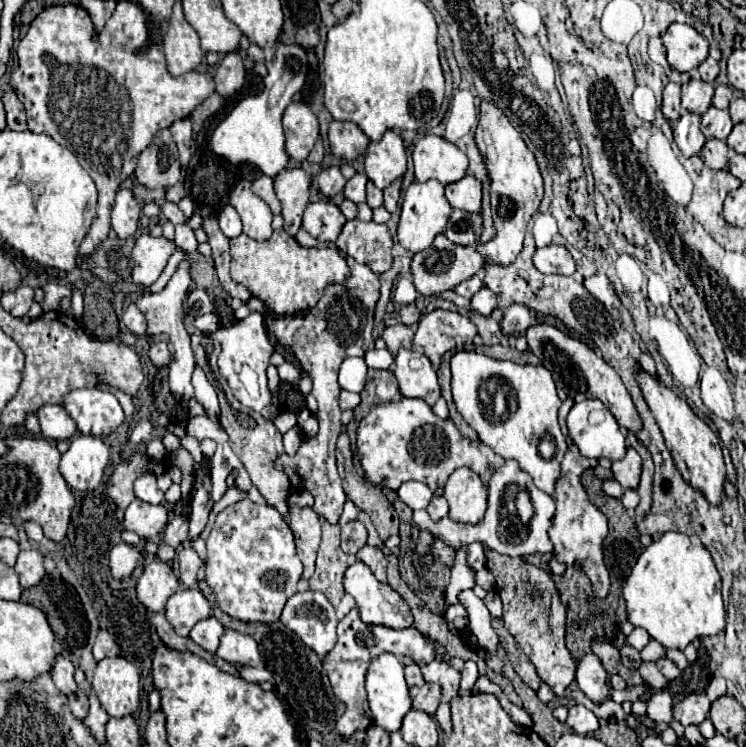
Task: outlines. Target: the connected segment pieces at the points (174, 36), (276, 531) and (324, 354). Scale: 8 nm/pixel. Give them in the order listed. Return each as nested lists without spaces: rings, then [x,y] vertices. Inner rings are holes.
[[[180,2],[174,4],[174,12],[164,34],[164,56],[172,76],[182,76],[194,70],[204,56],[198,34],[184,18]]]
[[[244,498],[240,502],[224,508],[206,538],[208,564],[206,564],[206,582],[216,594],[216,602],[222,612],[244,622],[278,622],[284,602],[296,592],[296,584],[302,576],[302,562],[296,554],[294,534],[284,520],[284,516],[272,506],[258,506],[252,500]]]
[[[350,256],[346,258],[350,266],[350,278],[346,278],[340,284],[328,284],[324,288],[322,298],[318,304],[304,312],[302,316],[290,316],[290,318],[278,318],[272,324],[274,336],[290,336],[290,348],[296,354],[296,358],[302,364],[302,370],[312,380],[312,394],[318,400],[318,422],[320,430],[316,438],[304,438],[300,450],[294,456],[280,456],[280,468],[284,472],[298,474],[298,482],[302,482],[300,488],[308,490],[314,496],[314,510],[324,516],[330,524],[336,524],[342,506],[346,502],[346,494],[336,470],[336,440],[340,434],[340,408],[338,408],[338,366],[348,356],[364,356],[366,350],[374,348],[374,306],[380,298],[380,282],[378,276],[366,266],[354,262]]]

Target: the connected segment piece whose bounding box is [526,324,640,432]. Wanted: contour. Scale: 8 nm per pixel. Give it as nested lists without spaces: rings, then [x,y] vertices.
[[[548,324],[530,326],[526,332],[526,338],[528,338],[530,352],[536,354],[544,366],[548,366],[548,370],[554,376],[556,386],[562,388],[574,402],[582,402],[588,398],[600,398],[604,402],[604,406],[608,406],[608,410],[612,410],[614,418],[620,422],[622,428],[636,430],[636,432],[640,430],[640,416],[634,408],[634,402],[632,402],[628,390],[624,388],[624,384],[620,380],[620,376],[608,362],[604,362],[604,358],[596,356],[596,352],[588,344],[584,344],[576,338],[570,338],[564,332],[560,332],[558,328],[548,326]]]

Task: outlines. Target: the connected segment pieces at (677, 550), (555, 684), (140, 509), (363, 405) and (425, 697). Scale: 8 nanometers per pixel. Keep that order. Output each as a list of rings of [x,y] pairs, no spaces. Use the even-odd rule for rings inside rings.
[[[666,532],[646,546],[624,584],[628,620],[644,628],[664,648],[684,650],[694,638],[724,630],[726,612],[720,586],[720,574],[710,552],[702,544],[694,546],[690,536],[682,532]]]
[[[488,550],[486,554],[486,568],[496,576],[496,592],[502,598],[504,608],[502,622],[506,622],[508,632],[528,654],[538,676],[554,690],[556,696],[562,696],[564,690],[574,682],[576,662],[566,648],[566,608],[552,576],[546,570],[530,568],[524,558],[500,556],[494,550]]]
[[[134,500],[126,508],[124,528],[136,532],[140,538],[154,540],[164,530],[168,522],[168,510],[162,504],[146,504],[142,500]]]
[[[368,370],[368,380],[362,390],[362,402],[354,408],[354,418],[362,420],[370,408],[378,404],[388,404],[400,400],[402,394],[398,390],[398,382],[390,370]]]
[[[426,682],[422,688],[412,686],[410,692],[412,692],[412,704],[414,704],[416,710],[424,710],[426,714],[434,714],[436,712],[436,708],[440,704],[440,694],[442,694],[438,684]]]

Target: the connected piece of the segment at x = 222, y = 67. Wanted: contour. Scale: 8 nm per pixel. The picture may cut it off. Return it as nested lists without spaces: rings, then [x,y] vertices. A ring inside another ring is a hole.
[[[238,52],[224,54],[214,74],[218,94],[222,94],[224,98],[236,94],[236,90],[242,88],[244,78],[246,78],[246,70],[242,64],[242,56]]]

